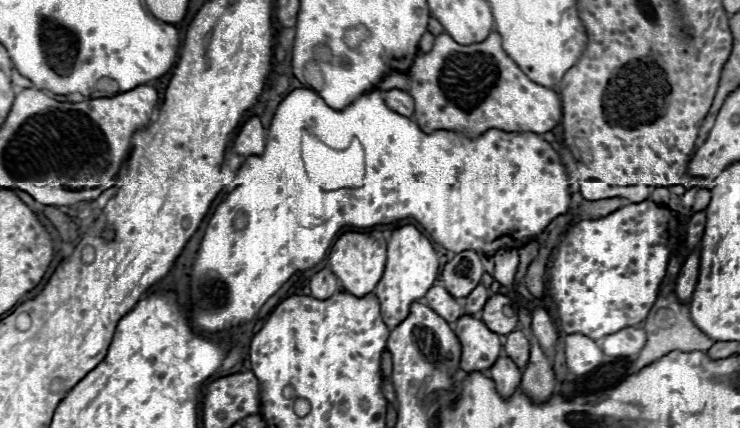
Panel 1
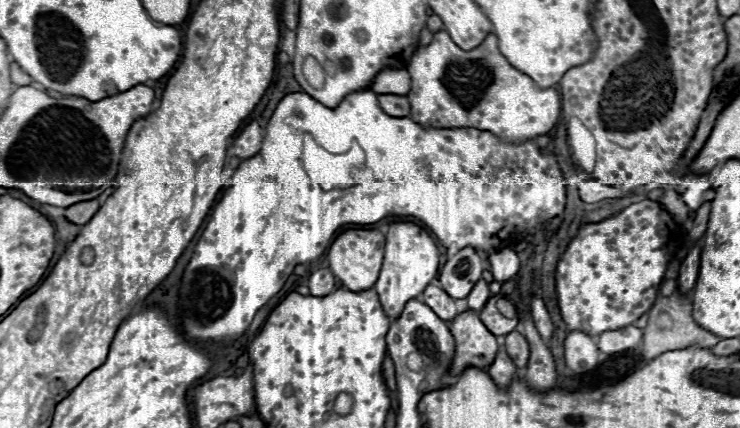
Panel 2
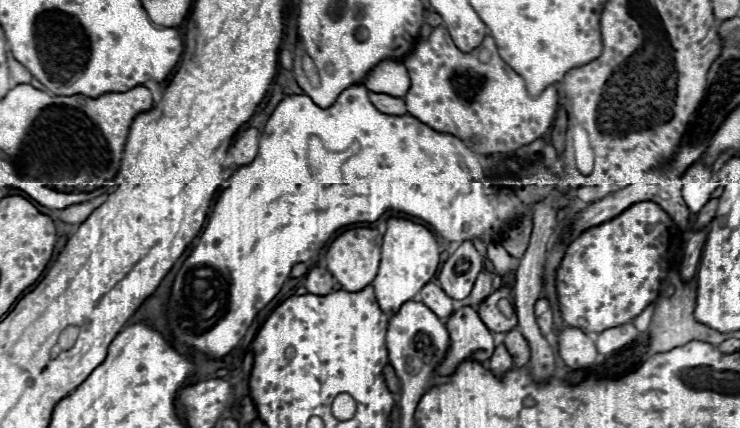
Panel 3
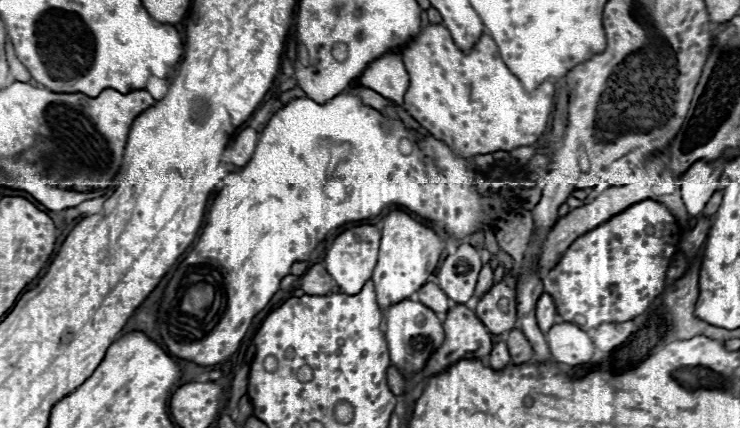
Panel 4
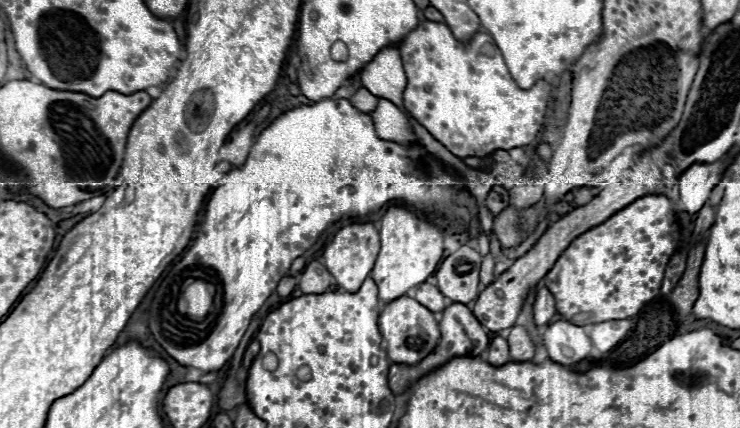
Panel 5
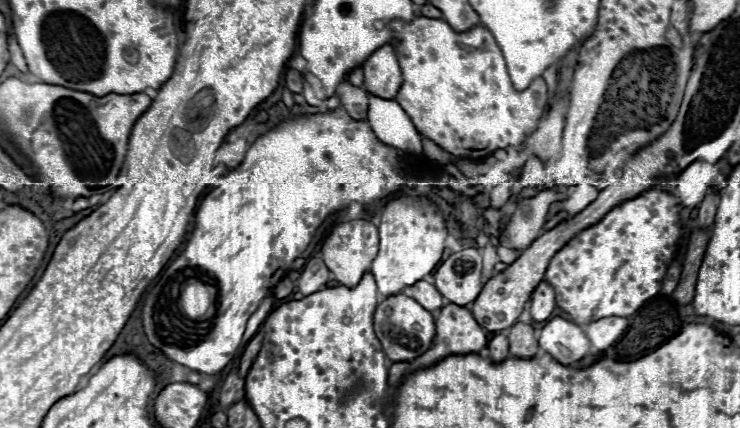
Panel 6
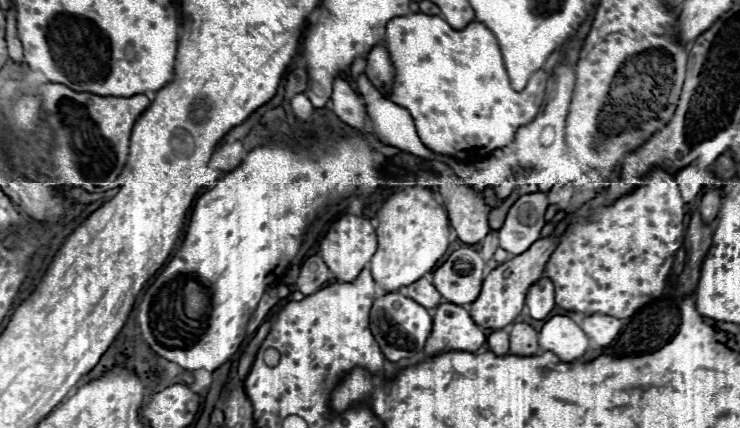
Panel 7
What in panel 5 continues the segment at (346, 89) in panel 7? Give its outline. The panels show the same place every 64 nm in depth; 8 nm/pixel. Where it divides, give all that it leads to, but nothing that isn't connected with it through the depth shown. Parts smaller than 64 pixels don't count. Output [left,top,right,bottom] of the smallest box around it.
[348,88,378,114]

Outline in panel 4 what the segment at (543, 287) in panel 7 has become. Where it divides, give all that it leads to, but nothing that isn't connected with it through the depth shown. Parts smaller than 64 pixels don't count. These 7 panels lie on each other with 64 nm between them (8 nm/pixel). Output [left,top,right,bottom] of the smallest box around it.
[536,292,556,332]

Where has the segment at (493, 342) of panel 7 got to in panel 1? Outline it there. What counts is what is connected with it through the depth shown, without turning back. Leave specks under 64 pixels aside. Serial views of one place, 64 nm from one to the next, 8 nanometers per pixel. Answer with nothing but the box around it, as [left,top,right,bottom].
[490,354,522,398]

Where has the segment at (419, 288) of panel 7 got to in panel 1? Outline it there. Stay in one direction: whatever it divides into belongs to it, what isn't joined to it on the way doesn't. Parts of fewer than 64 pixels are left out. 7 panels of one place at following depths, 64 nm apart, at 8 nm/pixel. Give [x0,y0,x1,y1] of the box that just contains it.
[424,286,462,322]

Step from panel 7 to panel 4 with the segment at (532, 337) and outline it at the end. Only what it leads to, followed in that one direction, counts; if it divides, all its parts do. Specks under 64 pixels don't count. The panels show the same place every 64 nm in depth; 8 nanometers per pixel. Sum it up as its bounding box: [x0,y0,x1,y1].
[506,328,532,364]

